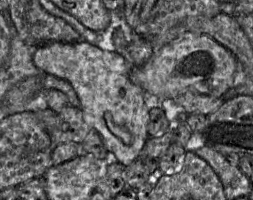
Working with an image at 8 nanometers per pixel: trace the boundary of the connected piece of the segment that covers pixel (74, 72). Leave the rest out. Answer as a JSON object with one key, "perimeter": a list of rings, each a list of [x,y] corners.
{"perimeter":[[[81,40],[75,43],[51,42],[40,45],[33,50],[33,62],[41,72],[64,79],[71,84],[78,96],[85,122],[99,133],[107,151],[112,152],[120,164],[125,167],[140,158],[149,137],[147,125],[150,102],[142,88],[131,80],[131,65],[123,56]]]}

